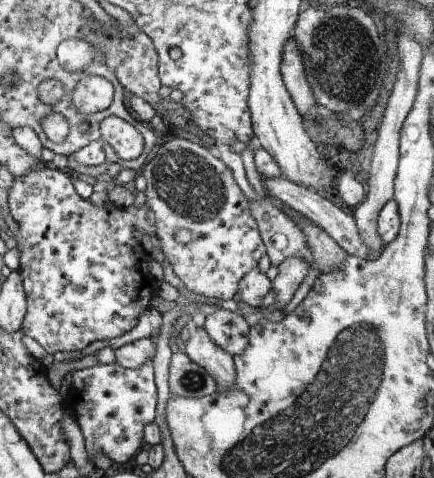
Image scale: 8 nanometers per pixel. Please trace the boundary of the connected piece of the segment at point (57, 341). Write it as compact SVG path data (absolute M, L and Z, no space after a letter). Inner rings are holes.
M52 164L44 168L36 168L35 171L28 171L26 175L14 177L8 193L9 213L18 223L17 235L14 237L17 242L18 254L21 257L20 272L23 277L23 288L27 293L27 314L23 320L22 330L25 335L31 336L46 350L47 354L56 354L56 352L70 352L73 350L82 350L88 344L96 340L116 340L116 336L124 336L130 330L136 328L143 312L148 312L154 306L159 306L158 290L160 287L158 281L152 275L151 264L155 257L159 257L158 249L151 249L148 242L158 240L157 226L155 225L155 212L146 204L141 206L130 205L121 207L120 204L93 204L90 199L84 199L80 192L76 192L76 180L72 180L72 172L56 168ZM112 222L126 222L126 240L112 240Z

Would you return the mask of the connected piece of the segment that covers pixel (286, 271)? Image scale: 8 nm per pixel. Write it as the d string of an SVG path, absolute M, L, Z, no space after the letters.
M288 257L278 266L278 274L271 281L275 294L274 302L279 310L292 300L294 293L308 274L308 263L298 257Z

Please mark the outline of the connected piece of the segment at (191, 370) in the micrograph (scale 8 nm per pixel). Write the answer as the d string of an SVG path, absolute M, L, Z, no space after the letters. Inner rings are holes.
M174 353L169 366L169 390L172 395L200 398L216 392L218 384L204 367L186 353Z

